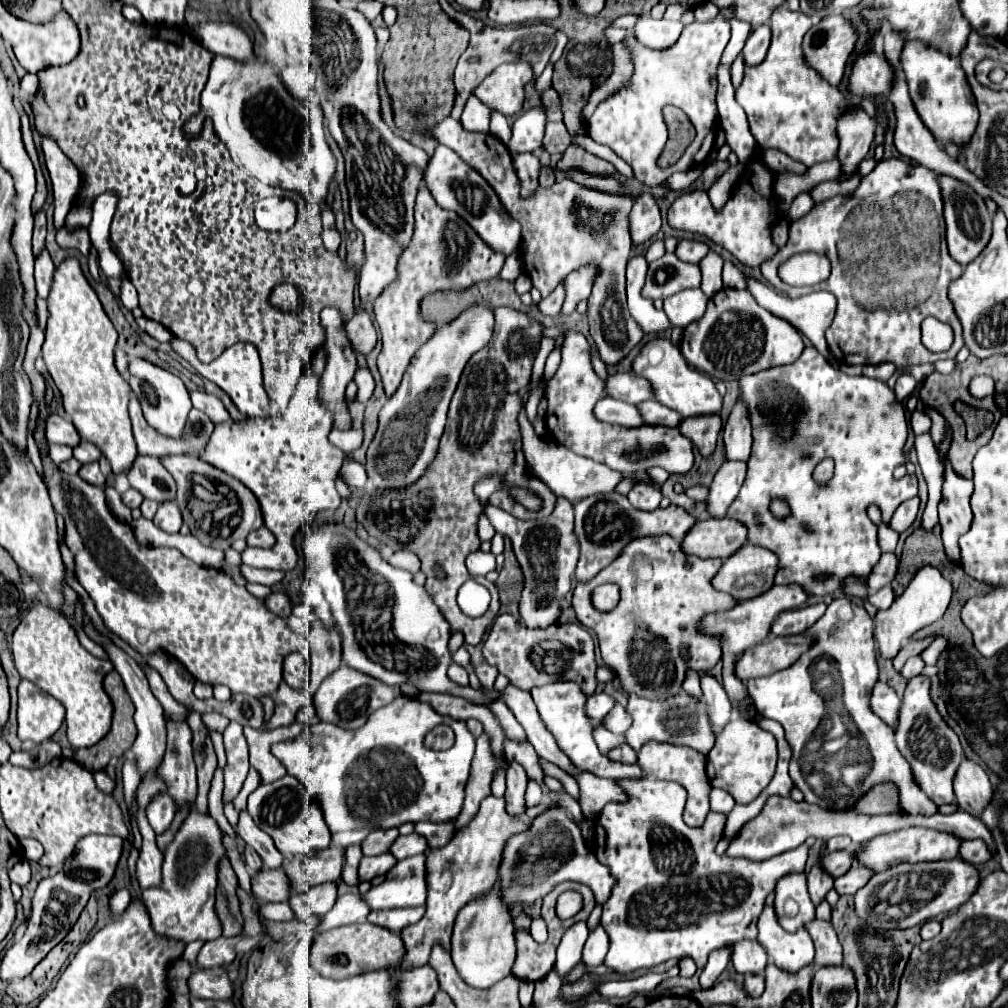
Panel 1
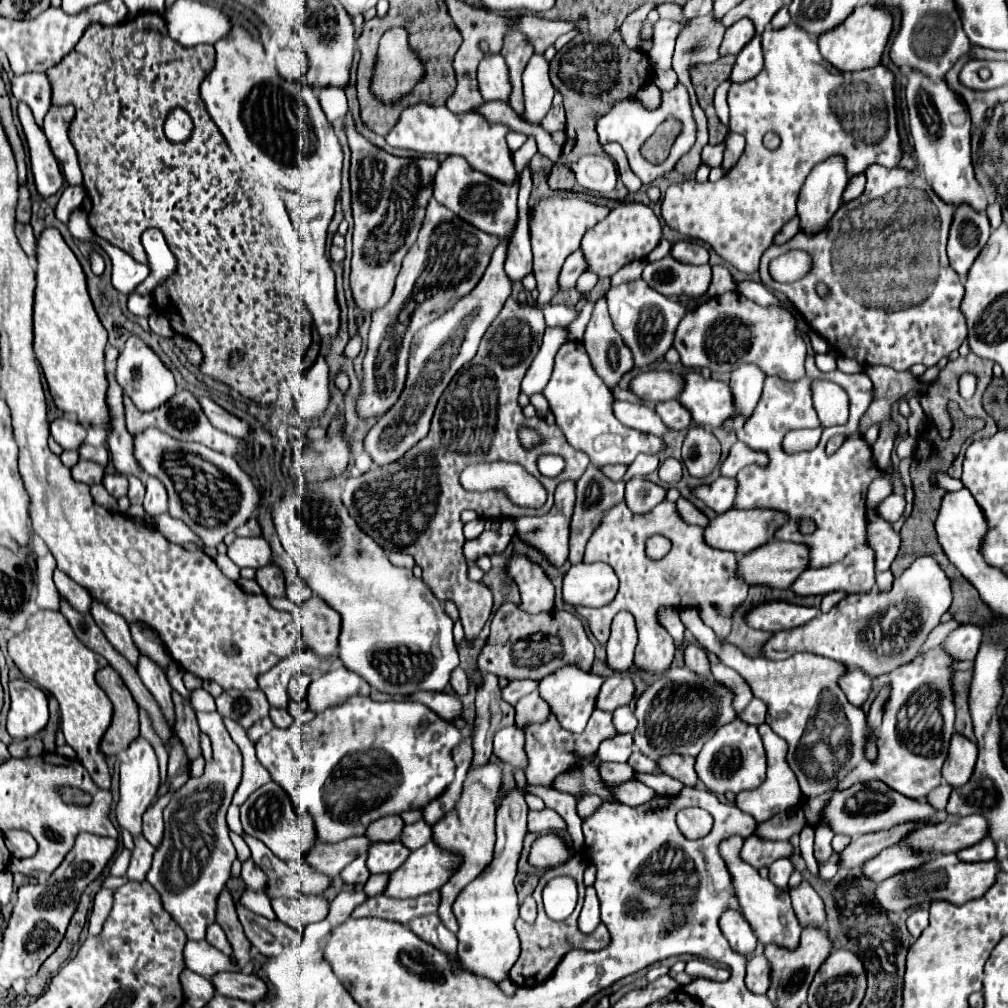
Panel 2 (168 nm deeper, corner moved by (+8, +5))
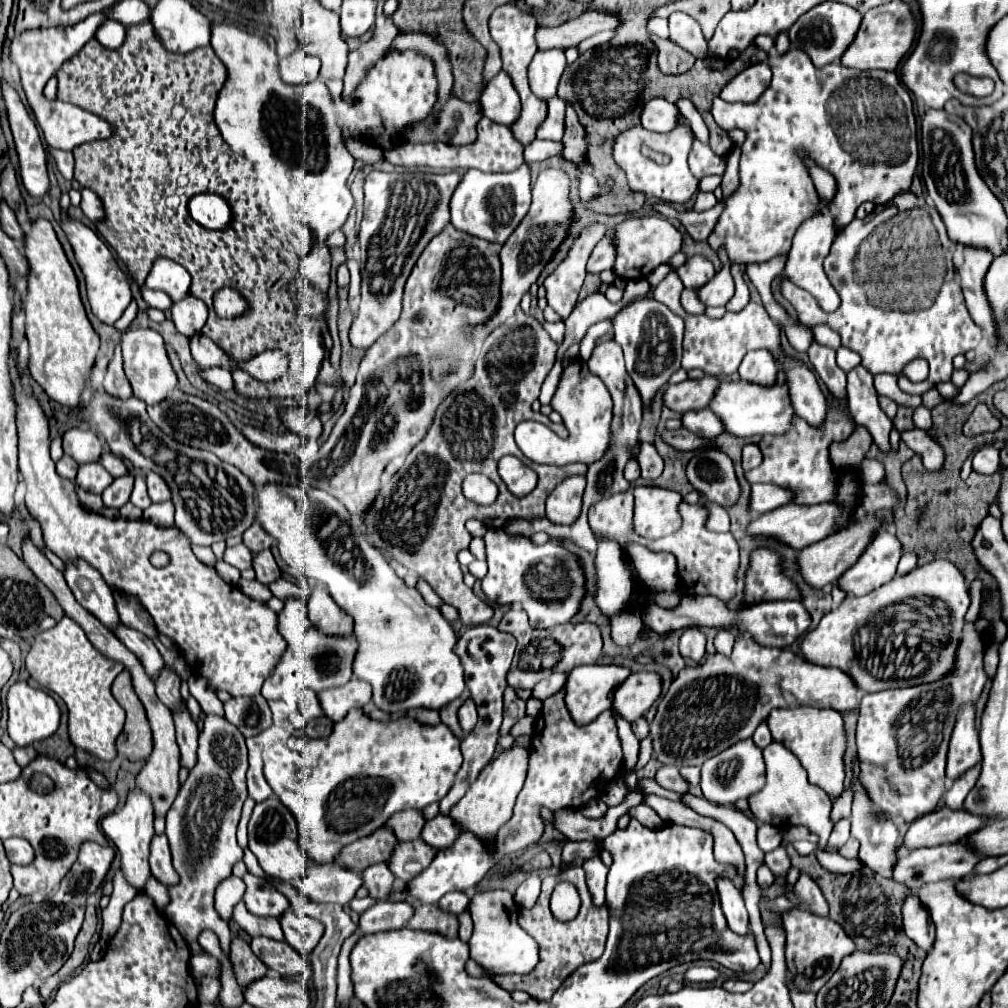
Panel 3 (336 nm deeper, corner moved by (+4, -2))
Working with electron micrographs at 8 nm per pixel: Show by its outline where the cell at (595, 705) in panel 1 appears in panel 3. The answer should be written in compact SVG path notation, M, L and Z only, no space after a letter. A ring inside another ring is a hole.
M652 671L632 673L614 695L614 709L630 723L642 717L662 693L662 677Z

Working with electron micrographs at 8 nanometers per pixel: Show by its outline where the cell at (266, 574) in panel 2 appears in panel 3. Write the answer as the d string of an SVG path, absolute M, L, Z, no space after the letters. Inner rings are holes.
M264 549L260 553L252 553L252 569L256 571L256 579L264 585L270 585L280 577L280 567L274 561L274 555L270 549Z

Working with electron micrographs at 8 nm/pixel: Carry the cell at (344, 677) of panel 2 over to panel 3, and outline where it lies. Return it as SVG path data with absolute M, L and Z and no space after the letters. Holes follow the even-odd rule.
M352 679L344 687L320 691L318 699L324 715L332 721L340 721L340 717L344 717L348 709L362 709L372 699L372 689L368 687L368 683Z

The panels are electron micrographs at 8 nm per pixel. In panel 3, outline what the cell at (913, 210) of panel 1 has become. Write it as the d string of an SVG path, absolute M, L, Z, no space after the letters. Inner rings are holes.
M898 209L876 211L864 221L856 219L838 235L830 255L824 259L824 271L840 295L840 307L834 313L822 311L818 301L808 295L808 291L788 283L786 279L782 281L782 293L796 309L800 323L808 327L824 323L840 333L842 345L856 351L862 357L862 365L872 375L892 373L898 377L898 387L904 393L924 395L926 389L936 387L940 381L950 381L954 371L952 359L974 349L982 339L982 329L970 319L960 285L956 285L952 277L948 277L948 283L942 283L946 275L944 253L940 253L940 241L930 215L920 209L898 215L894 213L898 213ZM876 225L880 227L876 229ZM858 237L868 239L862 241ZM856 275L860 283L856 283ZM916 357L924 357L930 363L930 377L922 383L912 383L902 375L902 367Z

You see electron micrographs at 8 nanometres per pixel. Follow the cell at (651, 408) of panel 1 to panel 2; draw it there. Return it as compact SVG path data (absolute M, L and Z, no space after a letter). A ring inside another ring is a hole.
M668 400L668 402L658 402L654 404L654 410L656 414L662 418L662 422L666 422L666 426L670 430L682 430L682 428L688 428L692 418L690 418L690 412L680 406L676 400Z

